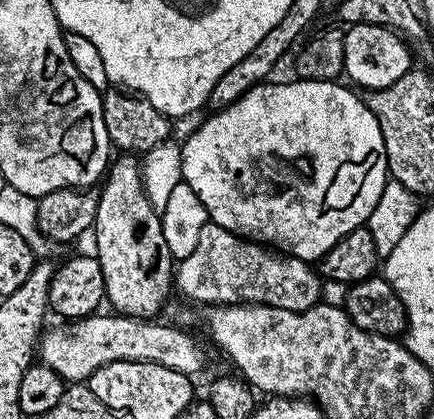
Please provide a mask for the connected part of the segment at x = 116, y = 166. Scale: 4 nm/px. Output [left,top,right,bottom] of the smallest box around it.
[96,154,174,318]

